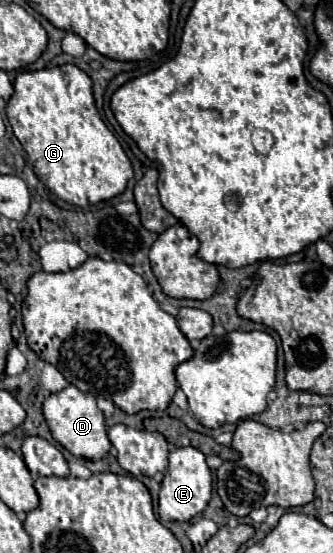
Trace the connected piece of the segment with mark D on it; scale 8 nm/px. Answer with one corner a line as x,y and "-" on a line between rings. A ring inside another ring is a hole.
69,384
61,392
51,394
43,404
43,414
49,424
53,438
67,448
73,456
87,458
87,460
101,460
107,456
111,442
107,438
107,426
103,412
97,408
97,400
89,392
81,392
77,386

